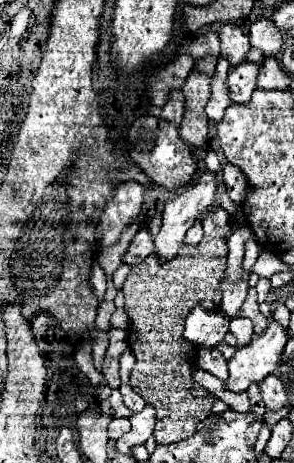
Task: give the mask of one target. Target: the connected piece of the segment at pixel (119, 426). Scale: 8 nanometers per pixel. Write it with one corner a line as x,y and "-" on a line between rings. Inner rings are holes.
111,419
111,423
109,423
109,439
113,439
113,441
117,441
121,435
125,435
127,431
131,429
131,423
129,423
129,419

